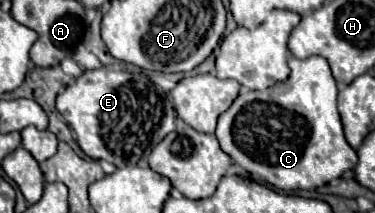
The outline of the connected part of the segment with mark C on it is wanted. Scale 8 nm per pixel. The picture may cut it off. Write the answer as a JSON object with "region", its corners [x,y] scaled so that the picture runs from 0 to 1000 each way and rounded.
{"region":[[[779,263],[768,310],[779,338],[763,385],[731,394],[704,432],[640,432],[619,498],[581,554],[576,648],[587,695],[672,836],[704,845],[747,892],[827,892],[907,836],[923,798],[939,798],[955,770],[955,723],[923,667],[912,620],[912,573],[896,507],[901,413],[880,338],[880,300],[853,263],[827,263],[816,282]]]}

